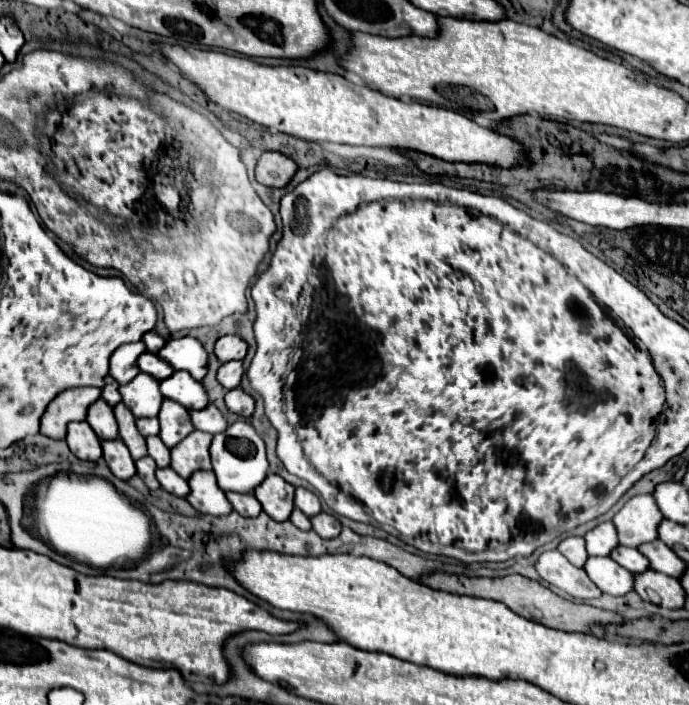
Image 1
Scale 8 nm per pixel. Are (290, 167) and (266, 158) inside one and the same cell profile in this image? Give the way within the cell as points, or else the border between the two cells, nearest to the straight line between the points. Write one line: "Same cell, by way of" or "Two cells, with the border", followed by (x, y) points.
Same cell, by way of (278, 161)

